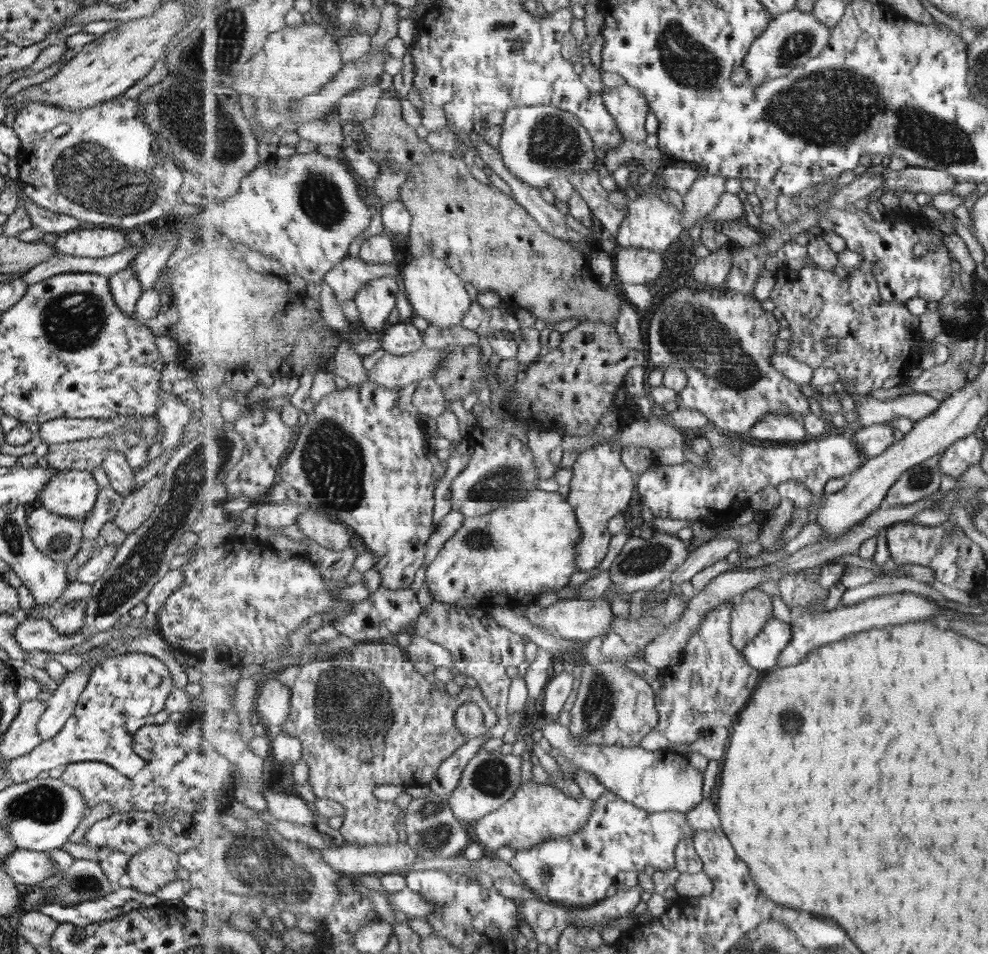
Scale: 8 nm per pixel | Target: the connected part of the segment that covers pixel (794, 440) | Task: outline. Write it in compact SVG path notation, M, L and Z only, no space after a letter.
M771 413L761 417L748 436L759 440L786 441L789 445L803 444L808 431L801 419L784 414Z

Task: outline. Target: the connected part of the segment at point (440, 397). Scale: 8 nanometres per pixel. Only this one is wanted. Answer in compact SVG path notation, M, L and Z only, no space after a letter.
M428 376L419 382L416 392L413 392L413 405L417 406L420 412L435 419L445 414L450 402L446 400L441 383L437 382L435 377Z

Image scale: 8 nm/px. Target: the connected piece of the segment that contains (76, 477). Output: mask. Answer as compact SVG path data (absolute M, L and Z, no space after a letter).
M63 469L44 484L37 505L59 516L84 520L99 493L90 471Z

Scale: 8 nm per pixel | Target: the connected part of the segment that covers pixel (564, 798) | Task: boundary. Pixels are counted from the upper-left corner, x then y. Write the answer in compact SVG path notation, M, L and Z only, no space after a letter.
M529 780L516 790L516 796L511 801L474 822L472 830L486 854L493 855L503 846L510 846L515 850L528 849L549 839L581 834L581 830L585 830L589 822L595 801L583 796L573 798L553 784L537 784Z

